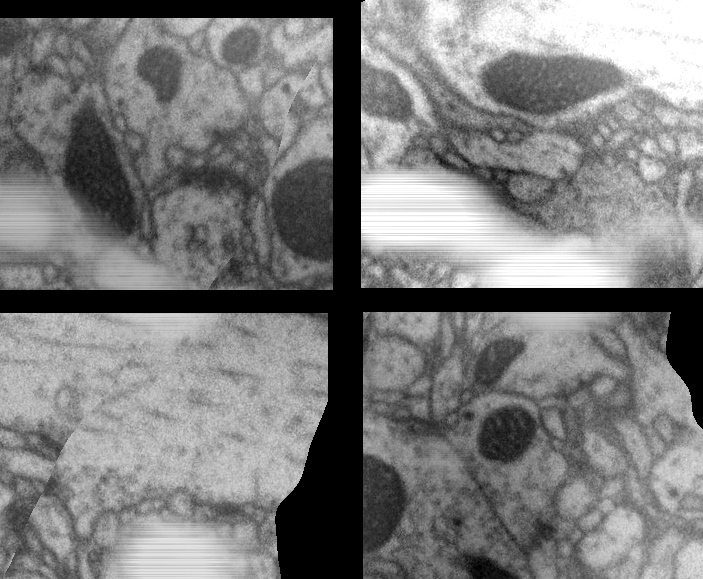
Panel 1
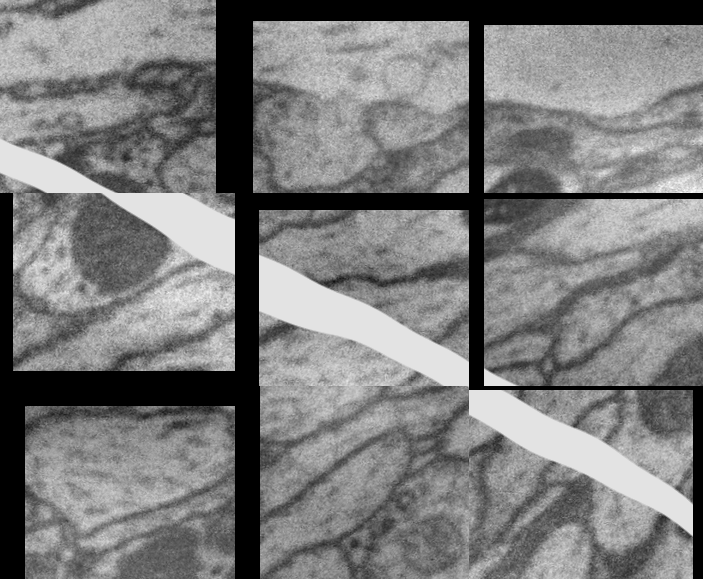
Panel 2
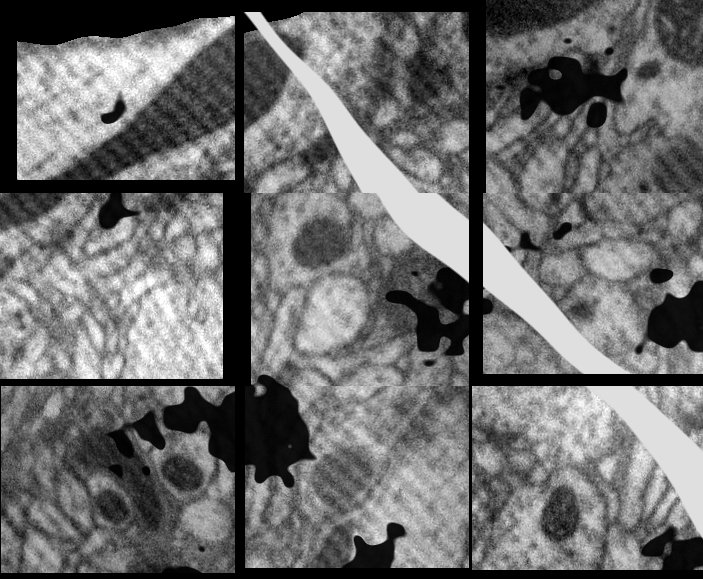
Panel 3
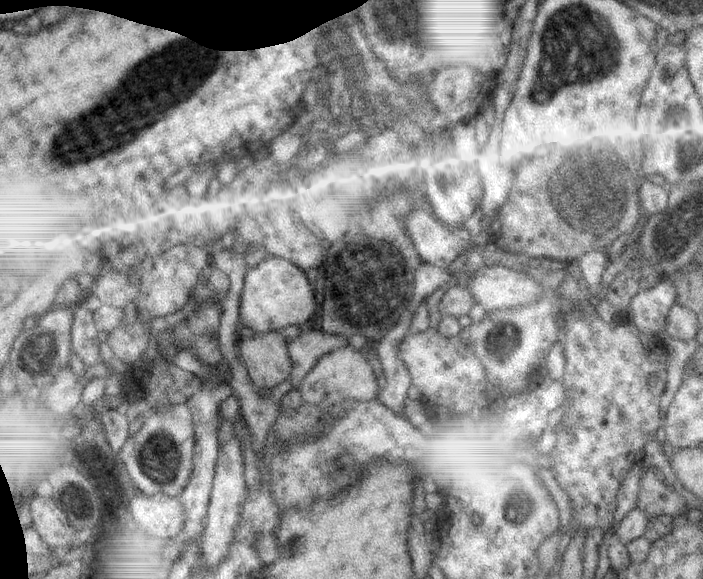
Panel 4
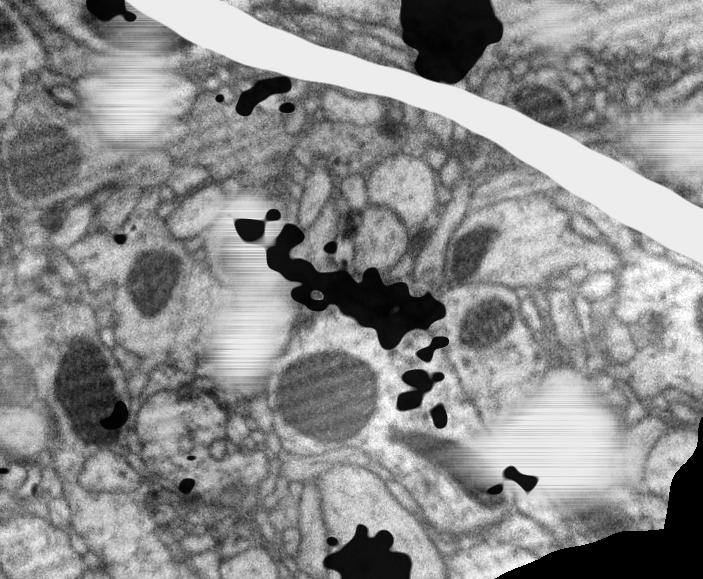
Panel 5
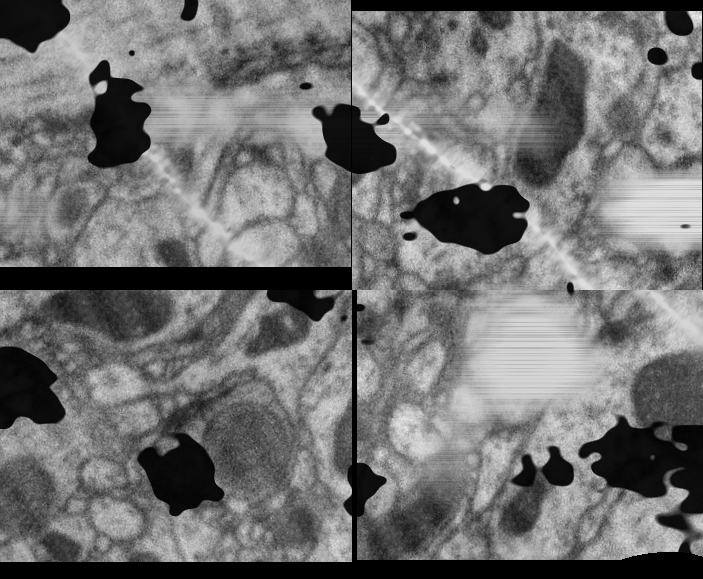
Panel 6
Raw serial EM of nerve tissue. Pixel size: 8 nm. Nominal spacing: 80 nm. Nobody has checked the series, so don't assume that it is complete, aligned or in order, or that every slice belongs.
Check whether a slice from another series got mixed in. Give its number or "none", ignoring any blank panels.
2

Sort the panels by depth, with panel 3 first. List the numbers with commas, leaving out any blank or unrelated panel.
3, 4, 6, 1, 5

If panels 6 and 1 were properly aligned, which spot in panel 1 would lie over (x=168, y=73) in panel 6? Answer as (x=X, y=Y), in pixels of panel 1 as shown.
(x=99, y=481)

